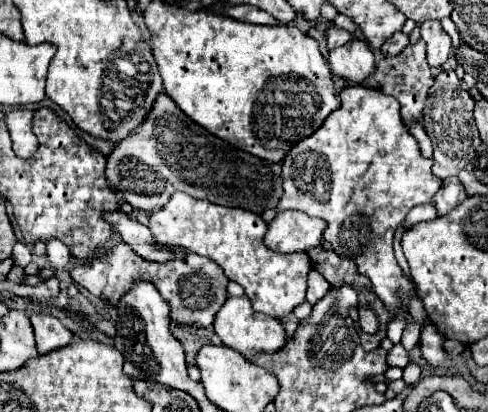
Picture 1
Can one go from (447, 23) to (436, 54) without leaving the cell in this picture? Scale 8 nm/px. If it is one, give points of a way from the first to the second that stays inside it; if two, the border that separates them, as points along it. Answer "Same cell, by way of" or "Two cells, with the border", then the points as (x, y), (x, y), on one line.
Two cells, with the border (440, 21), (444, 30), (447, 32), (447, 34), (449, 34), (450, 38), (452, 39), (452, 52)

